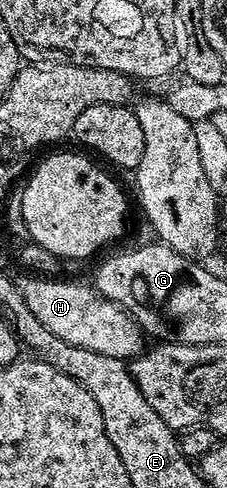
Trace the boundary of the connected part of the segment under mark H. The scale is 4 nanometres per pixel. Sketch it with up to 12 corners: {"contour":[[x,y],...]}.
{"contour":[[26,277],[44,329],[133,361],[143,328],[93,286]]}

